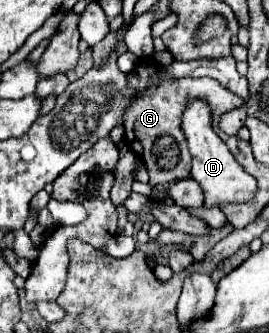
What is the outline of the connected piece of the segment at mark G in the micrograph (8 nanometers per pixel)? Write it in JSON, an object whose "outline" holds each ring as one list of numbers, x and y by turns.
{"outline":[[141,59,139,67,129,73,129,85,131,89,139,91,139,97,131,103,129,111,125,113,125,143,145,161,147,171,149,171,149,185,159,187,159,185,169,185,177,179,187,179,191,173,191,153,187,151,187,139,181,131,181,117,189,101,201,99,211,107,211,117,213,123,219,121,221,113,233,109,233,107,243,107,243,99,225,89,219,81,211,77,199,77,199,79,175,79,169,81,165,79,157,89,145,89,149,85,149,73,159,73,159,65,153,59]]}

